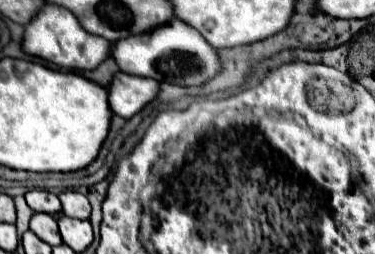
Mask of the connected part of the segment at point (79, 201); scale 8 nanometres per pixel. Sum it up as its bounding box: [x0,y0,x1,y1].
[59,191,91,219]

